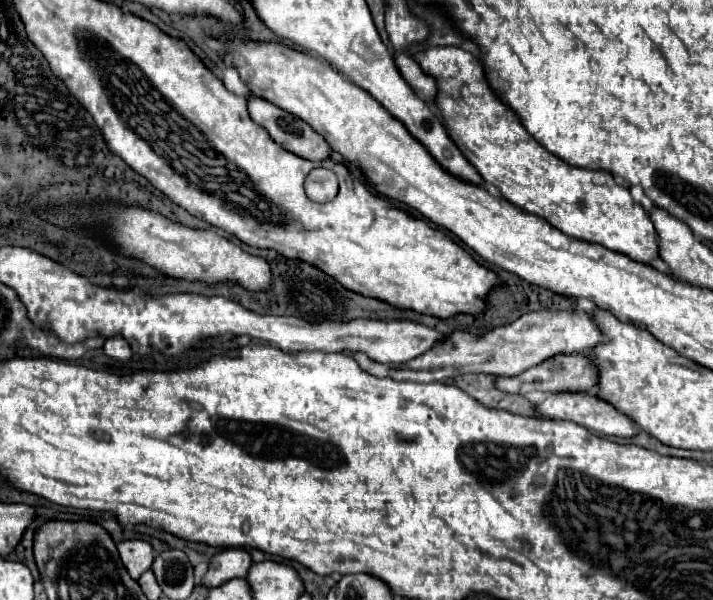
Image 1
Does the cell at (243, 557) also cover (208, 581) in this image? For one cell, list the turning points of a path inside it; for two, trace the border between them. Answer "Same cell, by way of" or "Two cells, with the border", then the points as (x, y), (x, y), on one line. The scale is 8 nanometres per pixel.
Same cell, by way of (236, 562)

